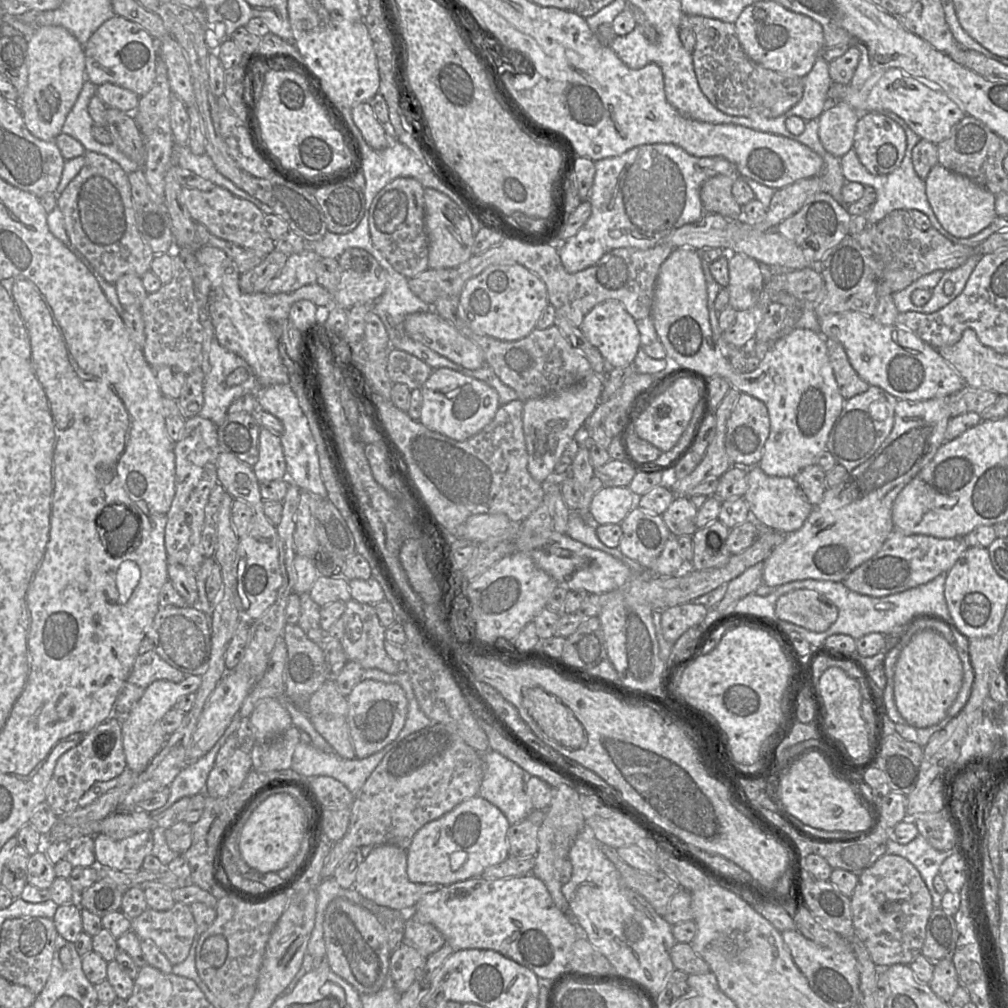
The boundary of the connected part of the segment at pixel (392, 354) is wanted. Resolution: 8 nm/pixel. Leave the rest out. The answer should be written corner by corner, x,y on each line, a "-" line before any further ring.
391,349
387,356
387,374
394,383
420,389
432,373
432,368
415,356
398,349

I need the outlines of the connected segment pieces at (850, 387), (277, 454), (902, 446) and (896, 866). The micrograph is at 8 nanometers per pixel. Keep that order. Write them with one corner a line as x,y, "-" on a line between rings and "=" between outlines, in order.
826,338
830,364
842,397
848,400
867,391
870,385
864,381
849,362
844,347
837,341
=
261,428
258,449
258,460
252,466
258,481
283,480
286,475
286,463
280,436
266,428
=
948,397
920,401
898,400
893,428
887,438
869,459
848,472
839,485
825,491
821,502
813,506
801,528
785,535
783,542
763,562
762,582
772,588
806,579
843,582
850,572
872,558
894,530
892,507
896,497
933,459
945,442
950,418
=
891,854
881,856
859,875
850,903
855,936
863,943
879,969
895,964
909,965
921,954
926,924
933,910
932,898
919,871
907,859

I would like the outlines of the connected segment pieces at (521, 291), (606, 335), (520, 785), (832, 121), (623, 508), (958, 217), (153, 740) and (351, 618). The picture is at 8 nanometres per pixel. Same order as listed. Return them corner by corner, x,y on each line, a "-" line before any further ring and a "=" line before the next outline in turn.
519,264
488,266
465,283
458,299
460,318
473,332
501,341
515,341
529,335
549,305
545,283
=
617,300
597,304
584,316
579,328
611,368
629,366
641,347
636,320
=
488,750
483,754
484,775
478,795
496,806
510,825
525,819
533,810
525,792
527,774
500,753
=
836,102
826,108
818,117
818,135
823,148
838,158
853,149
856,125
860,116
865,113
858,112
854,107
844,102
=
602,487
589,506
591,522
595,525
620,524
631,510
638,507
639,497
628,487
=
939,163
925,179
929,204
943,228
958,238
968,238
990,226
997,216
996,196
970,178
954,173
=
188,675
179,683
166,680
154,681
148,686
132,710
121,720
121,735
125,760
127,768
134,774
143,772
165,744
168,737
162,727
162,719
165,713
174,708
181,697
196,693
201,682
201,676
195,675
=
351,599
345,602
347,623
342,639
340,640
347,661
359,663
363,669
379,669
389,674
405,670
403,664
391,659
384,649
385,630
376,615
374,605
362,604

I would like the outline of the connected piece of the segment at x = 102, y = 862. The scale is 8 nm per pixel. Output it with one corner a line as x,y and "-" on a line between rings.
142,831
122,840
105,834
94,836
94,851
97,866
107,866
119,871
142,869
144,858
152,854
153,835

